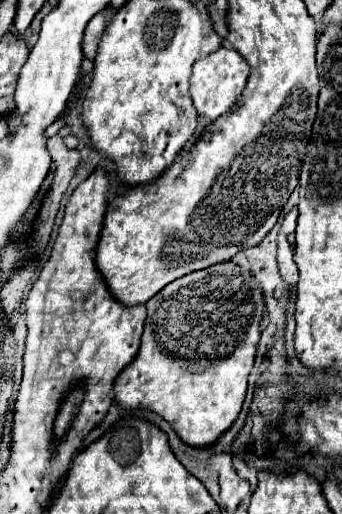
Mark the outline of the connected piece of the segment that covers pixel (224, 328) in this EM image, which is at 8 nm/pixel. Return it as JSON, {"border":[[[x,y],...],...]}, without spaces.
{"border":[[[223,261],[165,285],[147,303],[147,323],[141,337],[141,347],[135,359],[115,379],[115,401],[121,407],[151,409],[173,425],[177,435],[193,447],[205,447],[217,441],[237,419],[247,377],[253,367],[257,343],[261,337],[261,319],[265,311],[263,289],[251,271],[243,271],[233,261]]]}

